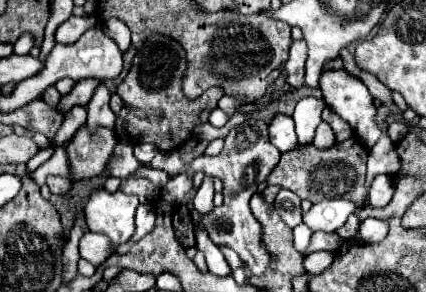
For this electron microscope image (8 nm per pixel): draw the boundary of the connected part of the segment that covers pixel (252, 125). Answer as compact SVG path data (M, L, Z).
M245 120L239 126L233 126L225 138L225 146L223 150L216 156L201 155L191 162L183 162L179 152L171 150L171 152L157 152L157 156L151 160L153 168L163 168L170 176L181 173L207 172L211 176L223 178L223 186L225 186L225 200L223 206L213 208L209 214L199 216L199 228L207 230L209 238L217 244L217 246L229 246L233 248L241 260L251 268L253 274L261 274L267 270L269 266L269 256L265 252L265 248L261 248L261 226L259 222L253 218L251 210L249 210L249 200L251 196L259 190L259 184L265 182L265 178L273 172L273 168L277 166L281 152L269 142L269 132L267 132L267 124L263 120Z

